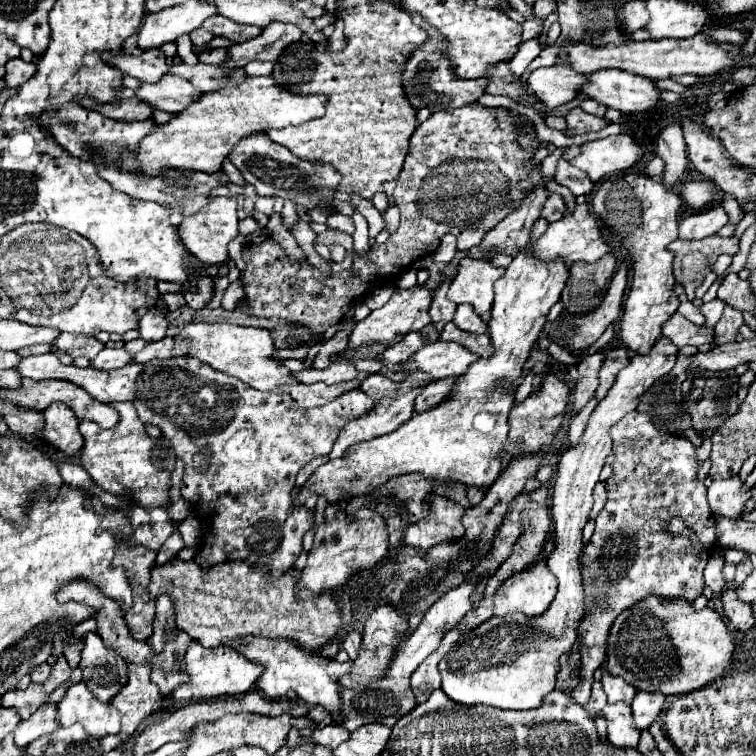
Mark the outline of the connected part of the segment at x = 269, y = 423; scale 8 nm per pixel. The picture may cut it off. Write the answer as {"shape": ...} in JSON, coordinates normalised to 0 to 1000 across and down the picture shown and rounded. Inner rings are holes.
{"shape":[[[71,467],[61,470],[42,470],[32,472],[24,483],[24,493],[29,499],[40,501],[85,501],[106,509],[114,515],[124,528],[135,533],[153,533],[153,530],[172,530],[185,557],[206,562],[214,575],[225,583],[233,602],[243,610],[243,631],[241,631],[241,657],[254,665],[259,673],[278,676],[275,679],[275,705],[270,705],[270,726],[283,729],[328,729],[328,745],[352,745],[357,747],[357,761],[370,763],[378,758],[399,731],[399,708],[413,697],[415,679],[384,679],[381,673],[386,668],[386,647],[392,626],[410,612],[421,602],[434,602],[439,597],[439,589],[450,573],[450,567],[463,557],[481,546],[487,546],[497,530],[492,530],[484,520],[476,515],[452,520],[439,533],[429,538],[413,538],[413,541],[397,541],[392,533],[376,520],[373,515],[365,517],[339,517],[328,515],[328,509],[312,504],[312,499],[304,499],[299,493],[286,493],[286,488],[270,483],[267,478],[259,478],[257,472],[233,472],[233,475],[204,475],[196,480],[175,480],[161,488],[124,488],[114,485],[106,488],[101,483],[82,483],[79,475]],[[275,591],[278,612],[270,626],[259,620],[254,604]]]}

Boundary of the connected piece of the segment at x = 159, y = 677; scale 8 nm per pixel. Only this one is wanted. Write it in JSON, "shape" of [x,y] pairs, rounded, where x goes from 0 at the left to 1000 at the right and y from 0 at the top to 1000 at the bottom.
{"shape":[[[204,885],[201,888],[201,903],[209,906],[212,917],[217,922],[222,922],[235,906],[243,906],[243,890],[241,888],[233,888],[233,890],[212,890],[212,885]]]}

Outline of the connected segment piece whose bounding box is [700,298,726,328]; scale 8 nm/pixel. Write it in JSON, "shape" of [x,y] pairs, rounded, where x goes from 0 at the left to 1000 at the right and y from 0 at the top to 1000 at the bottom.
{"shape":[[[946,394],[939,399],[931,401],[926,407],[935,407],[935,425],[931,427],[934,433],[944,433],[955,418],[959,401],[951,394]]]}

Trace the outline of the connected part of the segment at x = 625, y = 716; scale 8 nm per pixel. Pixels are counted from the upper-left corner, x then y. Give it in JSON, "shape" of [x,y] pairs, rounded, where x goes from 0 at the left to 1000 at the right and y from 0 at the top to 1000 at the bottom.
{"shape":[[[828,930],[802,933],[794,943],[804,954],[804,980],[815,988],[841,988],[847,980],[847,964],[836,951],[836,938]]]}

